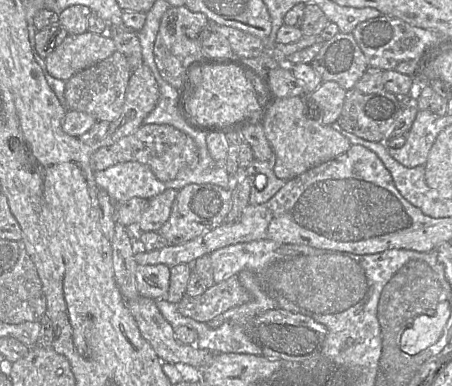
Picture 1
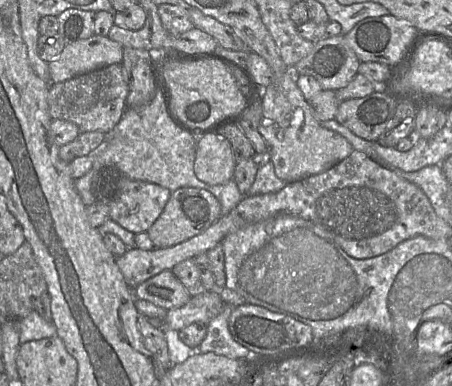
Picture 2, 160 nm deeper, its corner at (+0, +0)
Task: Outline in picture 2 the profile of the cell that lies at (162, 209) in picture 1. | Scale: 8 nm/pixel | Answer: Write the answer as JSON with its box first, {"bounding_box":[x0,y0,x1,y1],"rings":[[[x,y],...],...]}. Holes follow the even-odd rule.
{"bounding_box":[92,164,172,234],"rings":[[[104,164],[92,179],[92,193],[94,204],[104,205],[111,220],[124,229],[138,234],[150,229],[162,213],[172,192],[154,183],[132,180],[114,164]]]}

